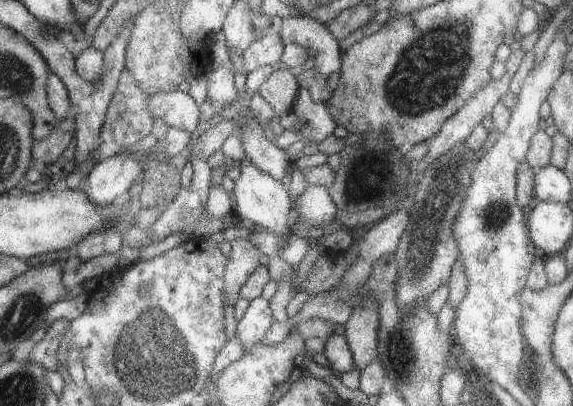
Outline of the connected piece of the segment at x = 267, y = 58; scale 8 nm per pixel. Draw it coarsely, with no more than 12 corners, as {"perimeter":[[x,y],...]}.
{"perimeter":[[275,33],[259,35],[243,53],[247,73],[281,61]]}

